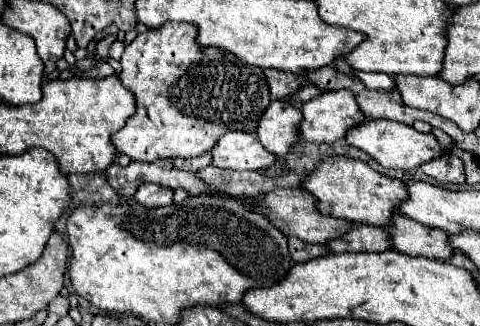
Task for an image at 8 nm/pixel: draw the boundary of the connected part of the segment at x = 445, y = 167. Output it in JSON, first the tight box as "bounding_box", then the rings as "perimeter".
{"bounding_box":[422,154,464,184],"perimeter":[[[442,154],[426,164],[422,164],[422,172],[444,184],[462,184],[464,182],[464,162],[454,154]]]}

